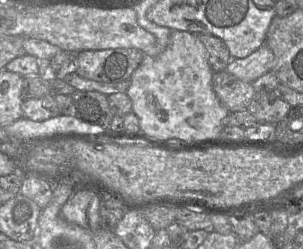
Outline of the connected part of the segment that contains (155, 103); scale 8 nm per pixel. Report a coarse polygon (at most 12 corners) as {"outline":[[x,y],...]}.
{"outline":[[171,30],[127,95],[140,131],[220,136],[230,112],[199,35]]}

